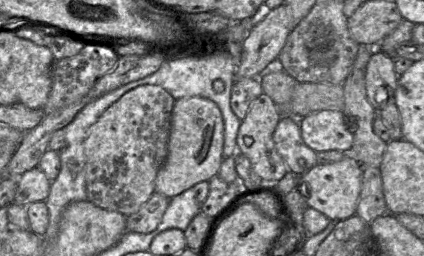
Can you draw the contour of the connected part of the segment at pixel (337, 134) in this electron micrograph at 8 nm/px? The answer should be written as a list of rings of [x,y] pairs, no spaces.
[[[322,110],[304,117],[299,123],[304,143],[315,152],[339,150],[349,154],[353,135],[342,111]]]

